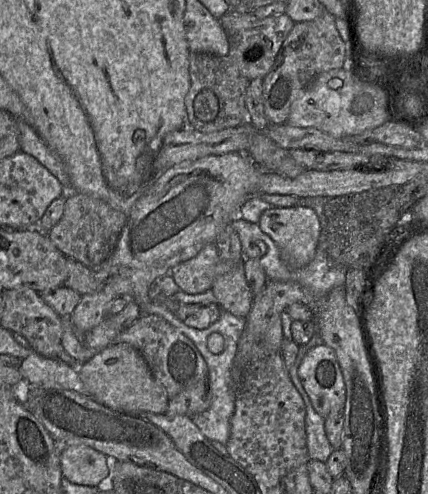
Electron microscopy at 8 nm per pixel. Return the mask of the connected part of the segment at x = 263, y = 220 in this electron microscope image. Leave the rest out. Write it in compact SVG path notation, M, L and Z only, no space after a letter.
M306 206L291 208L274 207L265 210L260 217L259 228L278 246L282 260L293 269L307 266L315 256L321 232L321 224L316 212Z

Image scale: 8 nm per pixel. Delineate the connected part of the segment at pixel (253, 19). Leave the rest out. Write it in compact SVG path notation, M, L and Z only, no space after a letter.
M229 12L224 14L219 21L229 42L228 55L249 81L255 78L264 78L270 72L284 40L295 24L285 13L259 18L254 14Z

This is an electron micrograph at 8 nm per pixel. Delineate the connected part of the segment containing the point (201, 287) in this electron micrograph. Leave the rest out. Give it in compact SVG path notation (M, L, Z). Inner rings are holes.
M210 243L193 258L174 266L170 274L180 290L188 294L199 294L211 290L218 263L217 248Z

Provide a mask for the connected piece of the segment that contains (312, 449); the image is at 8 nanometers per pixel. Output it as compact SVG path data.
M316 332L313 335L312 339L306 345L300 345L300 349L295 359L295 362L289 368L289 376L296 389L300 393L305 404L305 431L307 441L307 452L309 458L325 463L334 451L334 448L332 447L326 436L324 428L325 418L315 411L311 403L311 400L307 392L305 391L301 383L300 377L298 375L299 365L301 364L305 354L311 348L322 344L324 344L324 342L320 334Z

